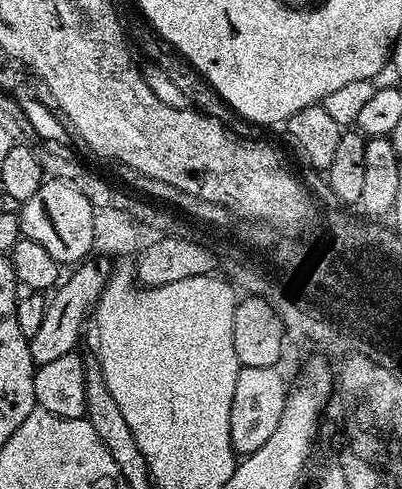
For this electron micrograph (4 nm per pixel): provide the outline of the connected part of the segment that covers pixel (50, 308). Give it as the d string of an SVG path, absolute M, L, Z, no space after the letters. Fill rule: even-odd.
M102 260L98 270L90 264L82 264L77 267L78 270L70 279L63 281L57 287L56 293L46 303L44 312L44 321L36 331L36 336L29 338L30 351L35 367L49 364L52 360L57 360L59 356L68 356L79 349L78 337L82 334L82 317L85 314L93 315L95 313L100 296L106 287L106 281L109 280L112 273L112 267L109 261Z

